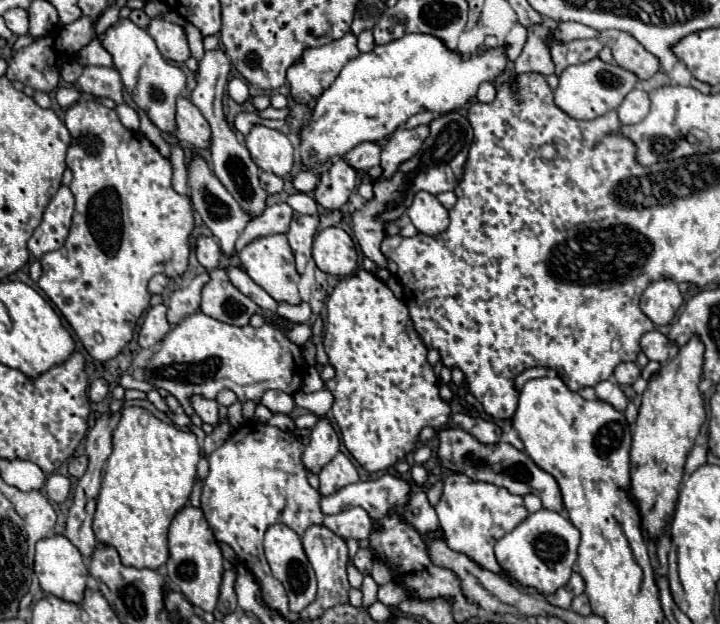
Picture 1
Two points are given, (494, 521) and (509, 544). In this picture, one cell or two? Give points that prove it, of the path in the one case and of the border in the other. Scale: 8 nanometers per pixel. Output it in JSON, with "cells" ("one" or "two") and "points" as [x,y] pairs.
{"cells":"two","points":[[520,524],[516,525],[516,528],[505,534],[505,536],[500,537],[499,541],[496,541],[495,554],[498,560]]}

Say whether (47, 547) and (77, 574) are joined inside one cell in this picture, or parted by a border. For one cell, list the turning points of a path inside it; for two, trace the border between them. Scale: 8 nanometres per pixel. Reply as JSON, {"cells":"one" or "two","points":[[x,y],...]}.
{"cells":"one","points":[[61,567]]}

